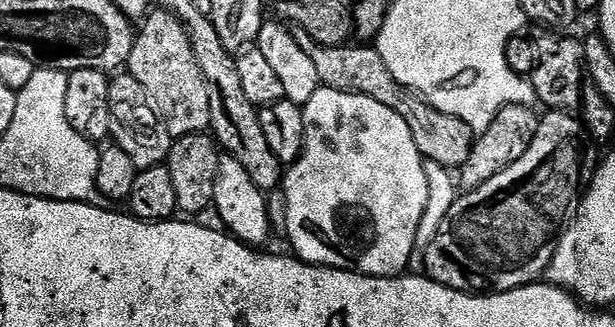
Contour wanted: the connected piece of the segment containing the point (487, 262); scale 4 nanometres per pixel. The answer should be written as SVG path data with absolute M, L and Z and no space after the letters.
M571 111L544 112L529 151L525 151L517 163L505 167L501 175L493 175L489 183L456 196L439 224L437 237L425 248L426 276L462 293L486 295L508 293L510 289L534 285L548 272L560 237L580 203L581 186L584 184L583 144L589 140L589 132L586 124L582 120L579 122L573 114Z

